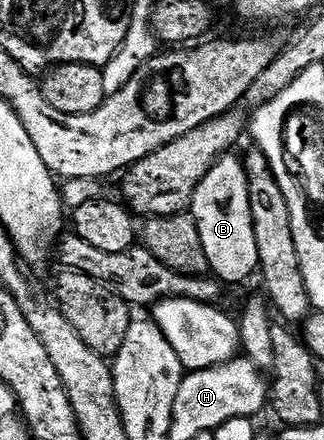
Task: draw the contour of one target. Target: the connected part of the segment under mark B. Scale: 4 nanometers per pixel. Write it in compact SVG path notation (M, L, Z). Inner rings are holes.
M231 153L224 155L213 169L209 169L189 208L201 233L201 245L205 245L205 257L214 278L224 284L245 282L251 274L256 274L259 265L257 241L253 237L253 213L249 209L247 174L242 158L234 159L233 156Z

